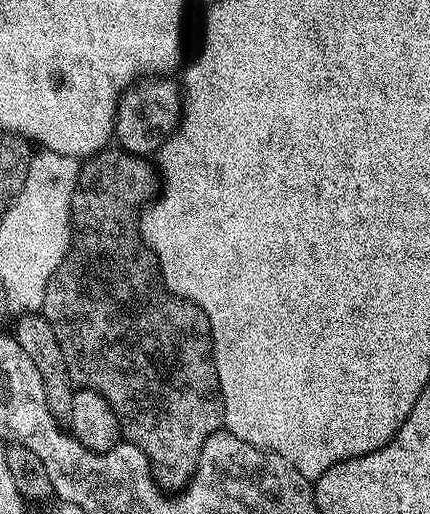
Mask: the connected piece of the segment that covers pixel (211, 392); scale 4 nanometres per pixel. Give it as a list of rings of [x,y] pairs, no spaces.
[[[124,150],[113,151],[98,152],[96,156],[88,157],[80,165],[71,205],[71,220],[75,225],[76,232],[75,251],[57,269],[51,283],[46,287],[40,315],[45,317],[45,321],[55,332],[55,338],[63,350],[69,383],[77,388],[90,388],[99,394],[103,394],[103,398],[107,398],[107,402],[116,410],[117,418],[121,422],[121,436],[141,451],[142,457],[147,461],[153,473],[156,487],[166,493],[176,494],[182,491],[188,484],[189,479],[197,473],[203,442],[207,442],[209,435],[218,431],[223,424],[225,406],[221,403],[221,387],[217,377],[217,362],[215,359],[215,341],[207,314],[203,314],[199,305],[190,304],[166,291],[163,287],[161,273],[157,267],[157,257],[143,246],[138,213],[154,199],[155,193],[158,191],[159,176],[154,165],[144,156],[135,156],[133,153]]]

